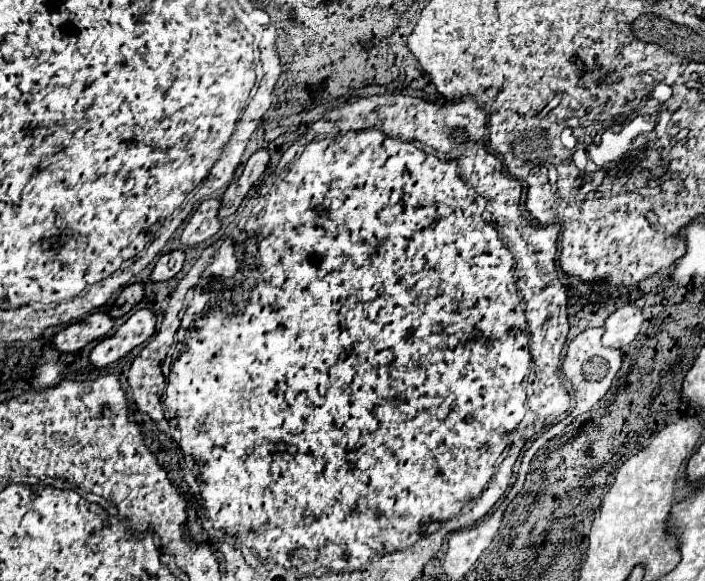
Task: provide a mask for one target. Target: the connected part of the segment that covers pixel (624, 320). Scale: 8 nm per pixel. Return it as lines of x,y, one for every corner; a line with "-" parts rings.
626,305
616,309
604,323
602,345
606,347
624,347
628,345
640,331
644,317
642,311
634,305

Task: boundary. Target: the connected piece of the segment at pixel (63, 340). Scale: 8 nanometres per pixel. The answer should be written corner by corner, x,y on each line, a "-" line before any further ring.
98,311
88,315
84,321
72,323
62,331
54,333
50,339
50,345
56,347
58,351
76,353
82,347
86,347
90,341
104,337
110,329
112,329
112,317
104,311

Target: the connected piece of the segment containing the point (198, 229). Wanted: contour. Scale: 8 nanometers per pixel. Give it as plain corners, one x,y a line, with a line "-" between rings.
220,197
206,199
196,207
196,211
186,219
186,225
182,229
180,235
182,245
196,245
218,233
220,229
220,221
216,217
218,205
220,205

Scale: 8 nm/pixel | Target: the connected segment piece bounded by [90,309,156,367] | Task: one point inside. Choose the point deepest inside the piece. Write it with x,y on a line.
140,326

